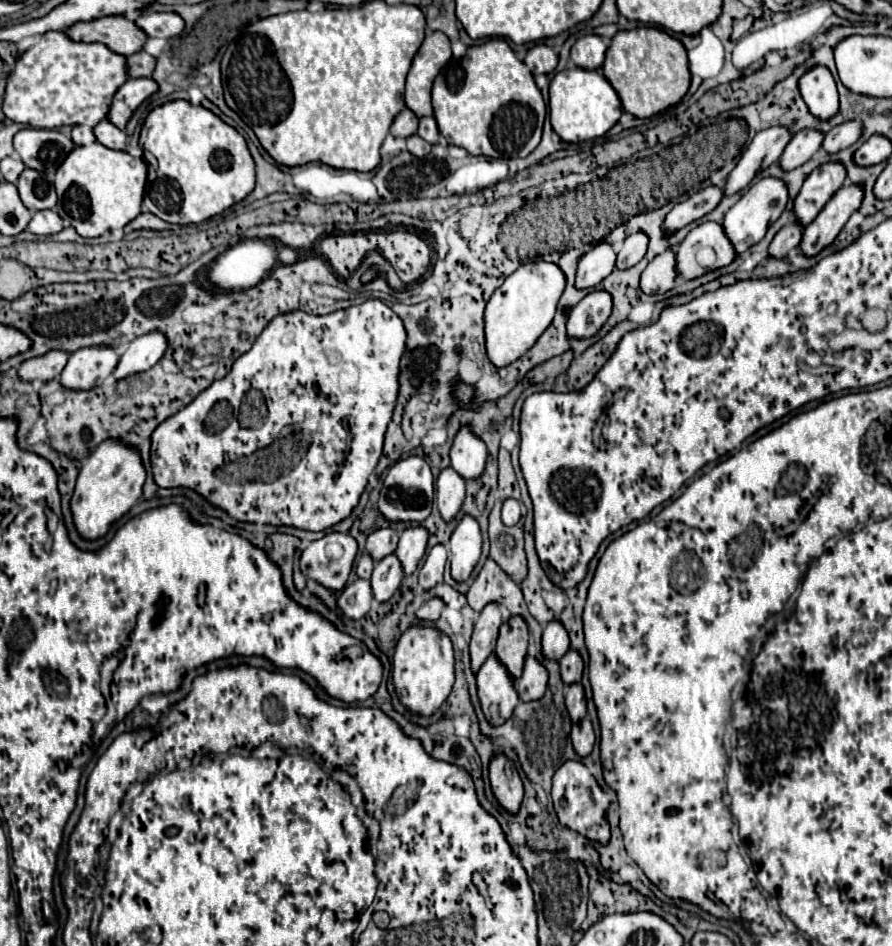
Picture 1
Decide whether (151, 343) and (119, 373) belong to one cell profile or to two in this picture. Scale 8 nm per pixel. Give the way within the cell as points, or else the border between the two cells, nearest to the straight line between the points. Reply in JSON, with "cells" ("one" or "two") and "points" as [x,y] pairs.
{"cells":"one","points":[[135,358]]}

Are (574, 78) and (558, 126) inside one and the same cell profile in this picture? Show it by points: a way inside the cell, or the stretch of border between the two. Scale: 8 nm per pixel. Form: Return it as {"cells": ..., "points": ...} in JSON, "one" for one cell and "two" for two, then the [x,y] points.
{"cells":"one","points":[[570,102]]}

